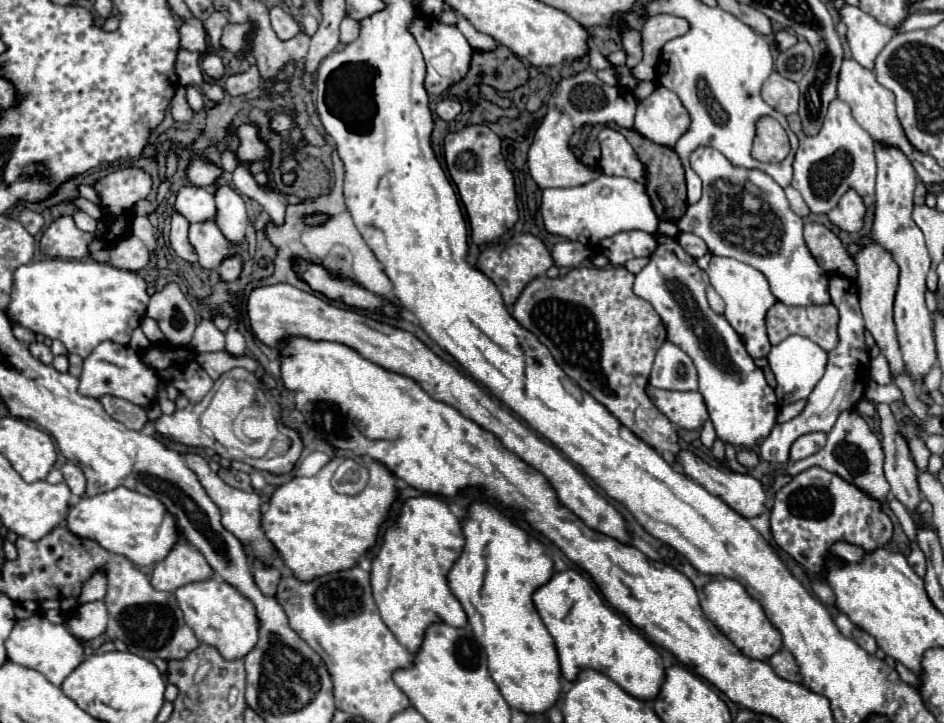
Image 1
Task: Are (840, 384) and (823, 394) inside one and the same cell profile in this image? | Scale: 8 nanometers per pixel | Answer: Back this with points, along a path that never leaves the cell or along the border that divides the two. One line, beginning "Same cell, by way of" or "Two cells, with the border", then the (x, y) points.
Same cell, by way of (831, 389)

